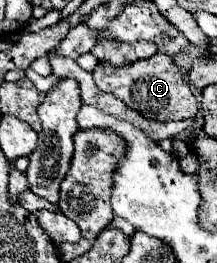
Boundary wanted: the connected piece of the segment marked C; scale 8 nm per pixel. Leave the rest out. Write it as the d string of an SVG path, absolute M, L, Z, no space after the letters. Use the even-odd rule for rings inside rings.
M155 54L147 60L137 60L123 68L109 68L109 66L97 64L97 68L93 70L93 80L99 90L117 96L131 110L139 112L145 118L153 118L159 122L189 120L199 110L197 100L191 94L189 86L183 82L179 68L175 66L175 62L169 56L163 56L163 54Z

